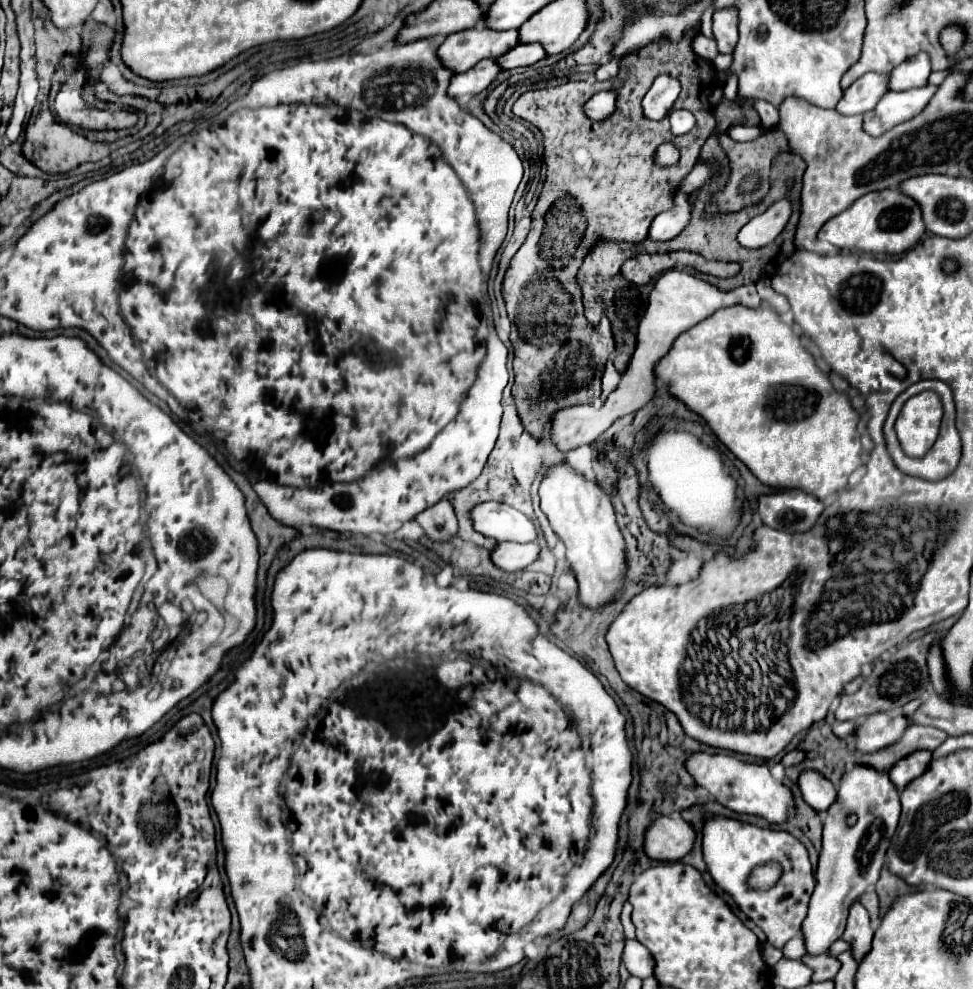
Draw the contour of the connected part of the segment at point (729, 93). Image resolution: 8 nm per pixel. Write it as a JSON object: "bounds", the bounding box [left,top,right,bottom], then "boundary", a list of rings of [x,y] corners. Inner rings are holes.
{"bounds":[723,75,743,106],"boundary":[[[731,75],[723,87],[724,95],[725,97],[727,97],[727,99],[736,101],[740,104],[740,106],[743,106],[743,104],[740,102],[740,97],[738,95],[737,88],[738,79],[736,75]]]}

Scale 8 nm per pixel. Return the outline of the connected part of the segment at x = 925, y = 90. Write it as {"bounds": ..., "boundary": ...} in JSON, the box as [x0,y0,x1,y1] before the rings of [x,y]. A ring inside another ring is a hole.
{"bounds":[865,85,937,137],"boundary":[[[925,85],[909,91],[889,91],[877,107],[869,113],[865,113],[865,131],[871,137],[881,137],[881,133],[893,129],[893,125],[899,125],[901,121],[913,119],[917,113],[925,109],[929,99],[935,95],[937,87]]]}

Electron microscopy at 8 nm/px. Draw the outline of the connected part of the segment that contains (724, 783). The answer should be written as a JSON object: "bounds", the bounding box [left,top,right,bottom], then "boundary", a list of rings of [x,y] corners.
{"bounds":[685,751,795,823],"boundary":[[[697,751],[687,753],[685,765],[697,785],[705,787],[723,807],[735,813],[755,815],[769,823],[783,823],[787,819],[787,813],[795,809],[791,791],[785,785],[773,781],[769,767],[765,763],[747,763],[745,759],[737,759],[723,753]]]}

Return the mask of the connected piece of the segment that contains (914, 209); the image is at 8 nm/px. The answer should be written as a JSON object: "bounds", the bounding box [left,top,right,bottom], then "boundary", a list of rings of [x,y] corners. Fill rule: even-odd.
{"bounds":[817,189,925,255],"boundary":[[[885,189],[881,193],[867,193],[859,197],[849,209],[841,211],[817,233],[821,241],[829,241],[839,249],[859,249],[863,253],[887,253],[899,255],[913,247],[925,231],[919,205],[897,189]]]}

